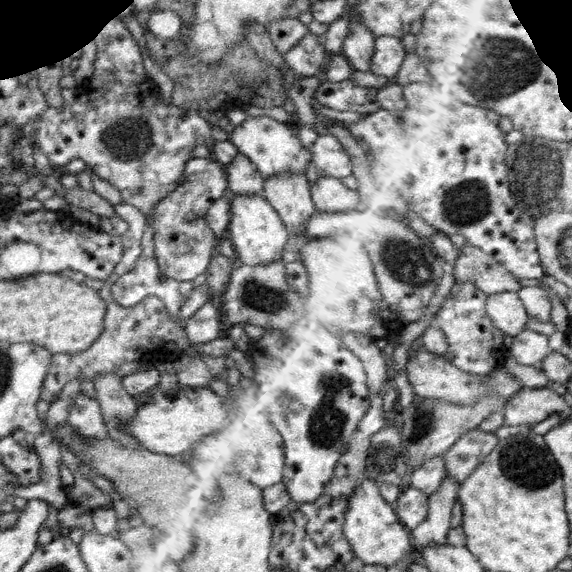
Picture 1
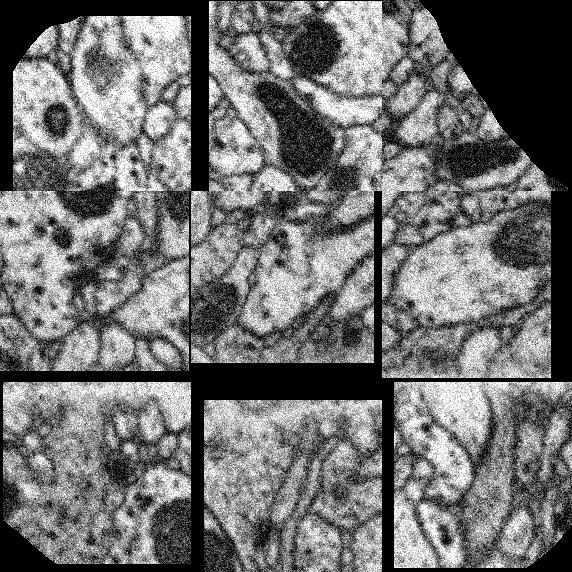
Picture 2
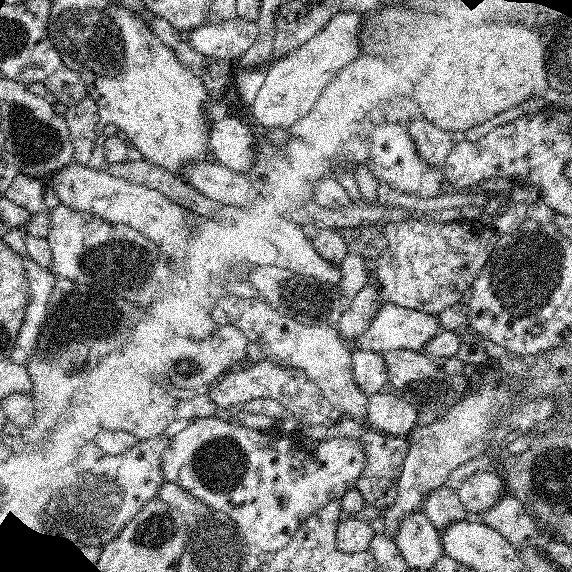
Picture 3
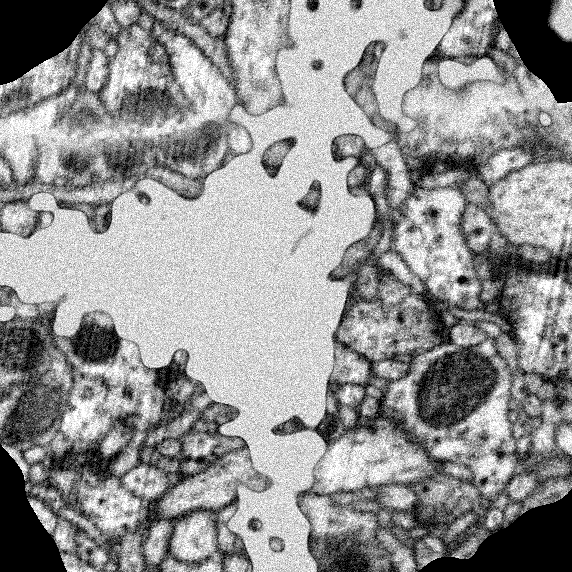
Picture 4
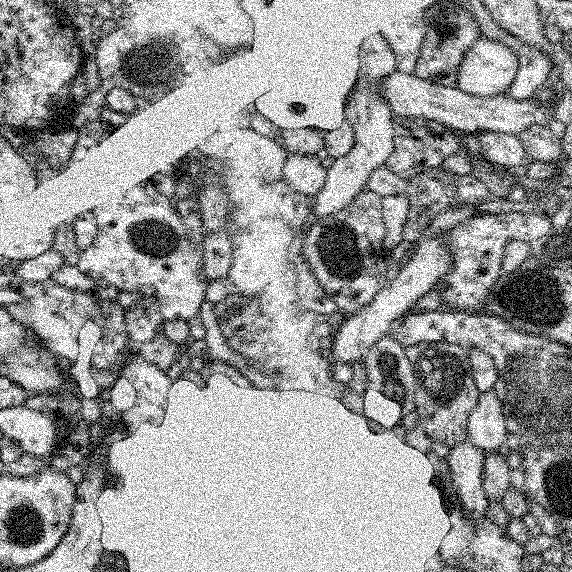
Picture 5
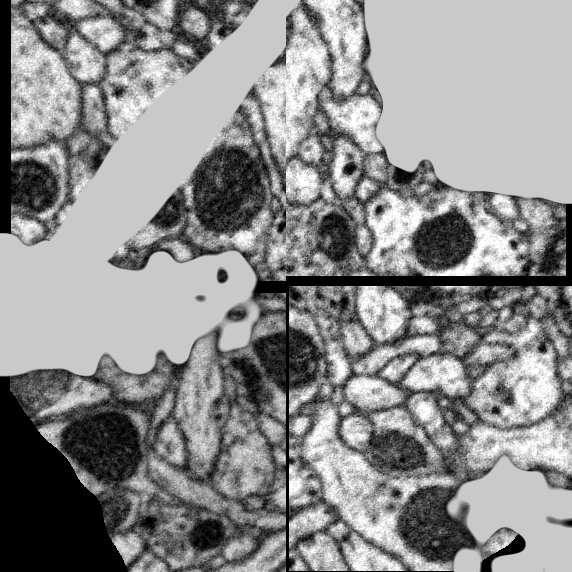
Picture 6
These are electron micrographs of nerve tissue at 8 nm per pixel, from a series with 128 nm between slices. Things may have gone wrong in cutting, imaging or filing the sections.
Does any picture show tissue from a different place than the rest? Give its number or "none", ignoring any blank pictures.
none

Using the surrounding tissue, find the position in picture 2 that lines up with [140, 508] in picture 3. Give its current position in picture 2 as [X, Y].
[83, 123]

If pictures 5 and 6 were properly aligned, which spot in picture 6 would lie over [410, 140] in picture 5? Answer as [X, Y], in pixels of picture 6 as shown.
[293, 478]

